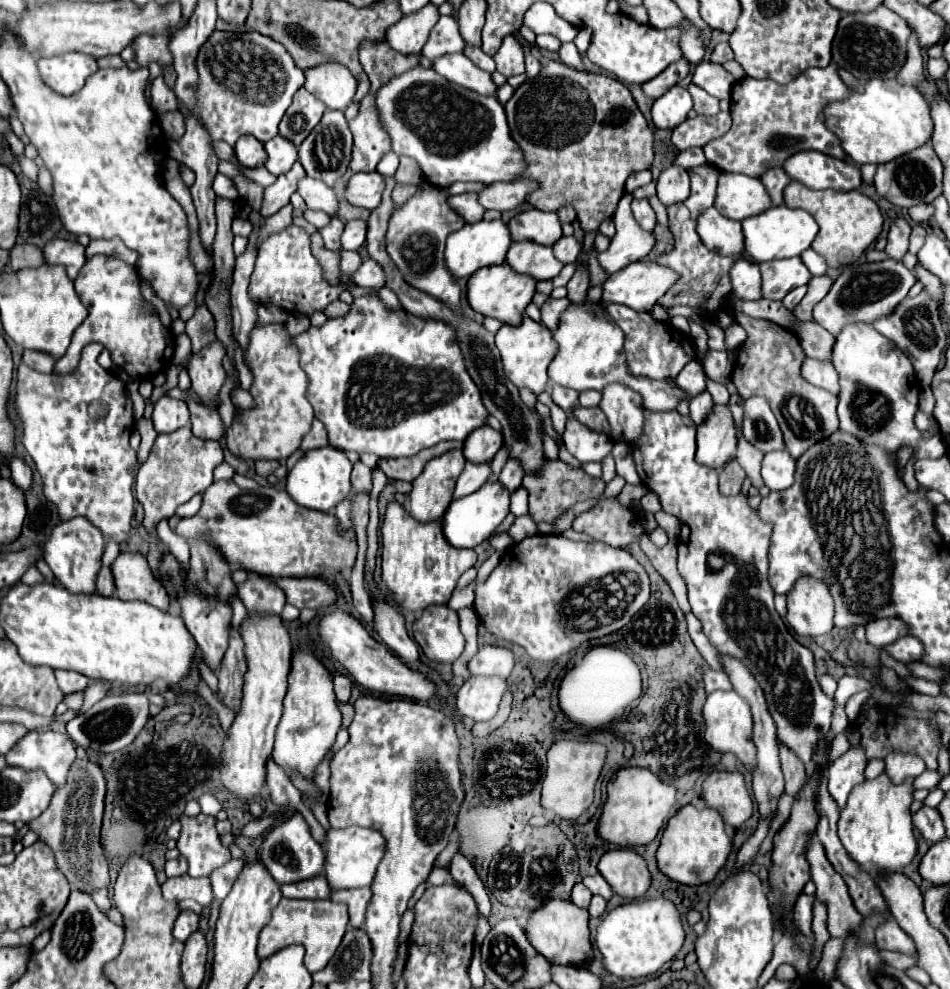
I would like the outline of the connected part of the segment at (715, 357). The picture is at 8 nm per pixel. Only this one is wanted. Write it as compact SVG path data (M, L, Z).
M709 352L705 356L705 362L703 362L703 370L705 374L715 380L715 382L721 382L721 384L727 384L729 382L729 376L731 376L731 370L733 370L733 364L729 362L727 358L727 352Z

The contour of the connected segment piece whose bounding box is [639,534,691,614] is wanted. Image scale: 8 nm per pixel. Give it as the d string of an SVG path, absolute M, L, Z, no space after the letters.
M647 534L641 536L639 544L641 544L641 550L647 554L647 558L651 560L653 568L661 572L661 576L665 578L665 582L667 582L669 588L673 590L673 594L675 594L675 598L677 598L681 610L683 610L685 614L689 614L691 608L689 608L689 602L687 602L685 582L683 582L683 578L681 578L681 574L679 574L679 570L677 570L677 546L675 546L673 542L669 542L667 546L657 548L657 546L649 540Z

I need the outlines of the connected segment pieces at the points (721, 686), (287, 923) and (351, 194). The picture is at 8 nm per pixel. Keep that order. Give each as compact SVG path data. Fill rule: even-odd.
M709 670L709 672L705 672L703 680L705 680L705 692L707 694L711 694L715 690L731 690L731 680L725 672Z
M281 898L279 906L273 910L271 922L261 930L259 934L259 946L257 946L257 956L263 960L291 944L301 944L305 946L305 966L307 970L319 972L327 966L331 956L335 954L337 946L341 944L341 938L347 930L349 916L347 916L347 906L337 904L333 900L289 900Z
M361 172L349 178L343 196L349 204L359 208L377 208L383 194L383 178L379 172Z

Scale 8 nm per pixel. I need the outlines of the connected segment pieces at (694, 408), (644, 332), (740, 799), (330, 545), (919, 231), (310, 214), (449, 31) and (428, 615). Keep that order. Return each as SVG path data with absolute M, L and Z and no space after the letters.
M707 390L697 394L697 396L693 396L691 402L689 402L689 412L691 412L693 422L701 424L701 420L705 420L705 416L709 414L711 406L713 406L713 398L711 398L711 394Z
M607 304L607 314L625 332L627 366L629 366L631 374L649 376L655 380L675 378L687 362L695 360L695 348L693 348L691 340L687 336L683 336L681 332L677 332L673 326L655 322L647 312L635 312L627 306Z
M713 770L703 780L703 800L707 808L715 808L725 824L739 828L753 814L753 800L739 772Z
M219 480L213 482L207 492L203 492L203 506L201 510L191 516L183 518L175 532L189 540L195 534L209 534L209 538L219 546L221 554L229 560L231 566L241 566L249 572L263 574L263 576L291 576L291 578L319 578L323 570L331 568L335 572L351 570L357 558L357 538L353 530L341 532L339 520L335 514L309 510L299 506L291 500L291 496L283 490L275 490L273 486L263 486L257 490L241 490L233 480Z
M915 224L915 226L913 226L913 232L911 232L909 252L911 252L911 254L917 254L919 248L923 246L923 242L925 242L925 230L923 230L919 224Z
M305 210L303 216L305 216L317 230L325 228L327 222L329 222L329 216L327 216L327 214L323 214L323 212L315 212L315 210Z
M441 16L439 22L433 26L427 44L423 46L423 56L435 60L443 54L461 52L463 50L463 38L457 28L457 20L453 16Z
M445 604L425 608L413 624L413 638L423 654L435 662L453 664L465 650L465 638L459 630L459 616Z

